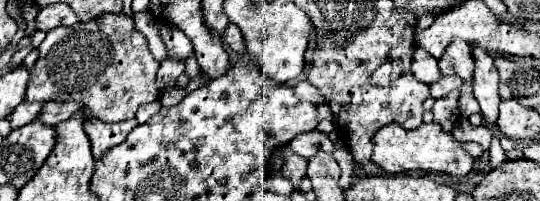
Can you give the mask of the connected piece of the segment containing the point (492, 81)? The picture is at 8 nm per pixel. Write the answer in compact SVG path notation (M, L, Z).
M472 46L472 54L476 58L476 70L474 70L474 80L472 80L472 88L474 88L474 96L482 108L482 116L484 122L488 126L496 126L498 120L498 104L500 104L500 96L498 96L498 70L494 66L494 60L488 52L484 52L478 46Z

